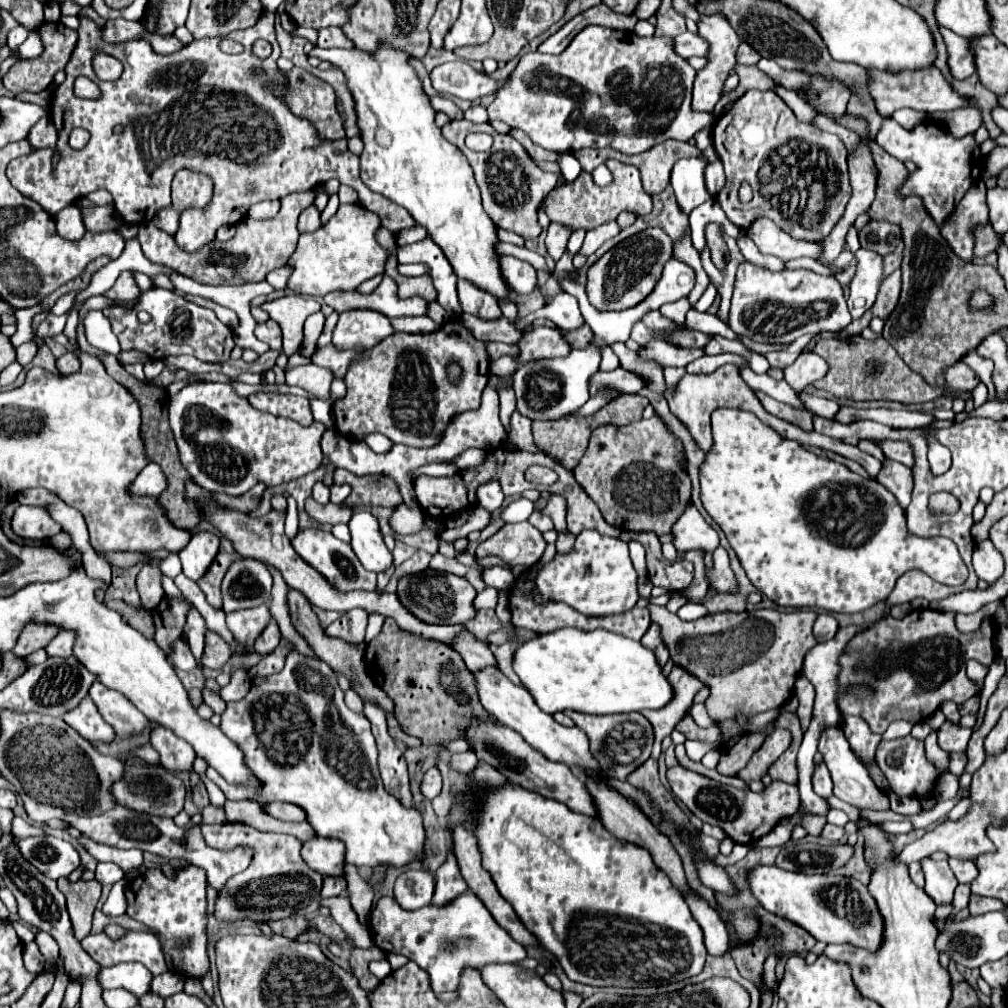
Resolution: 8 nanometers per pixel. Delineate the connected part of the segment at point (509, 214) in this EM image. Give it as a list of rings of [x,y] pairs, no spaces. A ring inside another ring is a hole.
[[[466,119],[450,121],[448,125],[442,127],[442,135],[450,143],[454,143],[458,149],[462,149],[464,155],[468,157],[468,163],[474,169],[476,183],[478,183],[478,187],[482,191],[484,209],[490,215],[490,219],[494,221],[494,225],[502,227],[506,231],[514,231],[524,239],[538,237],[542,233],[542,227],[538,223],[538,209],[540,209],[542,199],[554,189],[558,177],[554,173],[542,171],[530,159],[528,151],[512,135],[500,135],[488,123],[476,125],[476,123],[470,123]],[[474,131],[484,131],[484,133],[490,133],[494,137],[494,145],[492,145],[490,153],[474,153],[464,145],[466,135],[474,133]]]

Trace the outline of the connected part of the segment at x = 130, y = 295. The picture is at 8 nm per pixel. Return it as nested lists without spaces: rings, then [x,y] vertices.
[[[124,271],[124,273],[116,279],[114,287],[112,287],[110,291],[106,291],[104,295],[110,297],[110,299],[114,299],[114,301],[130,301],[130,299],[136,299],[136,297],[138,297],[138,287],[136,287],[136,283],[134,283],[132,273],[130,273],[130,271]]]

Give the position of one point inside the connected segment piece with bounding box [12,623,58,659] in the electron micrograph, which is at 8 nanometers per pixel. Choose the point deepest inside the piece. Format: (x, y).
(35, 637)

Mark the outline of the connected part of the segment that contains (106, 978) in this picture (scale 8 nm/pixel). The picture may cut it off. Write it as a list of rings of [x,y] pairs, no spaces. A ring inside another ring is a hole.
[[[120,963],[112,967],[102,967],[98,971],[98,983],[104,989],[122,987],[136,997],[142,997],[150,991],[152,973],[142,963]]]

